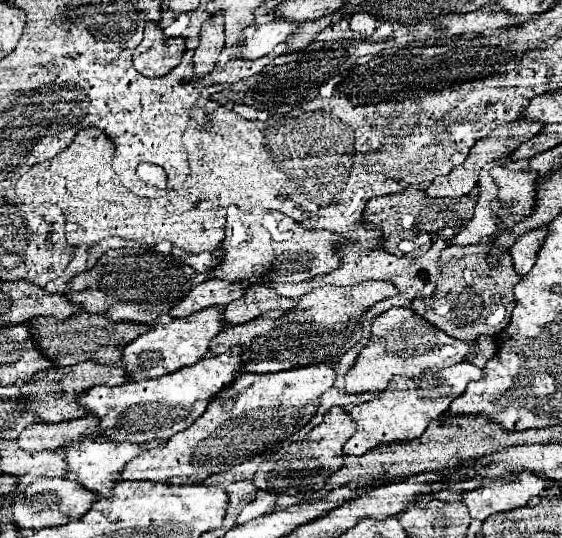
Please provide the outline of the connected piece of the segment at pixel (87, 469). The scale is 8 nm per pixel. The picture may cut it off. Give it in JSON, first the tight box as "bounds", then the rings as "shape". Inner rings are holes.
{"bounds":[62,438,162,496],"shape":[[[86,438],[86,440],[80,440],[74,444],[68,444],[68,446],[62,446],[64,454],[66,454],[66,472],[70,476],[76,476],[76,482],[80,482],[82,486],[86,486],[86,490],[92,490],[96,492],[98,496],[110,496],[112,494],[112,488],[114,484],[118,482],[118,474],[122,470],[122,466],[136,458],[142,450],[148,450],[148,448],[154,448],[154,446],[160,446],[162,440],[154,440],[150,444],[126,444],[126,442],[102,442],[102,440],[92,440],[92,438]]]}

